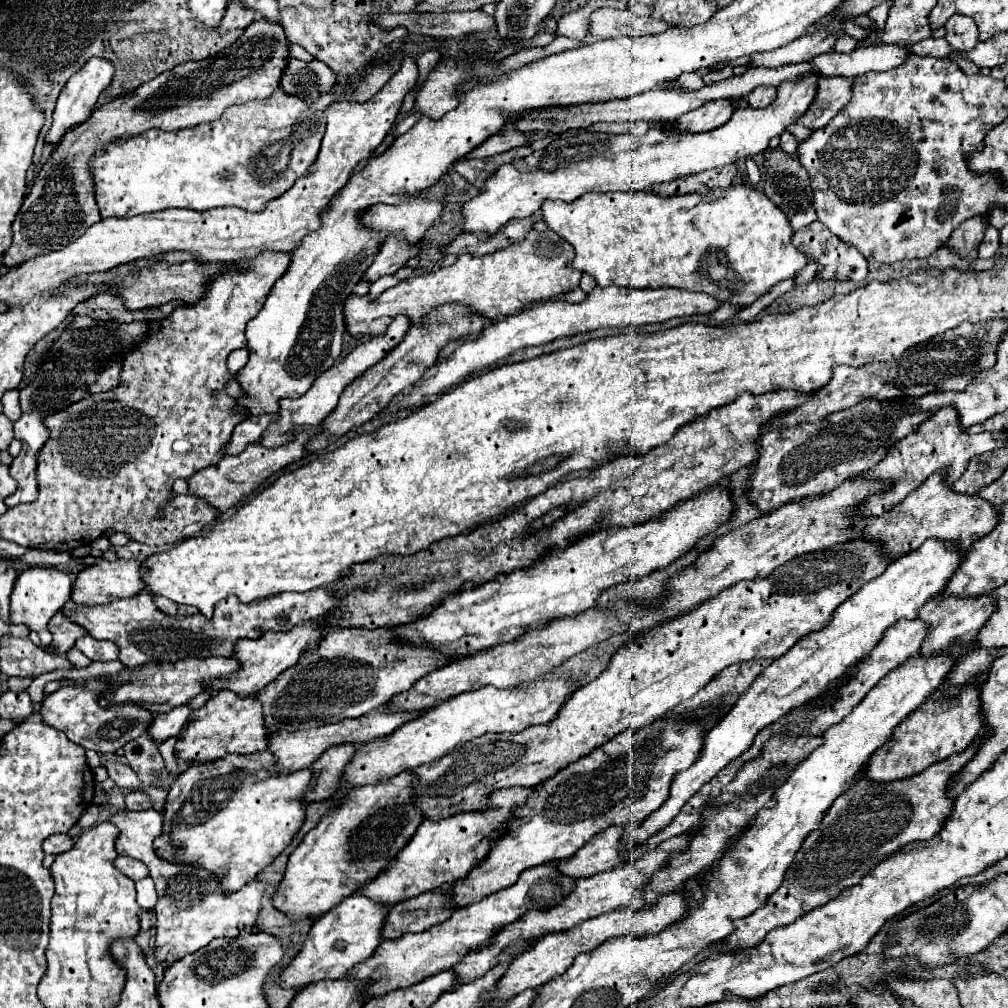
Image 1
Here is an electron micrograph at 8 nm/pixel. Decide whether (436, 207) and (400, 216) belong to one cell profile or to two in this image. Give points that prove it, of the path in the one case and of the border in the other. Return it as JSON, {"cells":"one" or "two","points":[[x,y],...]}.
{"cells":"one","points":[[418,210]]}

